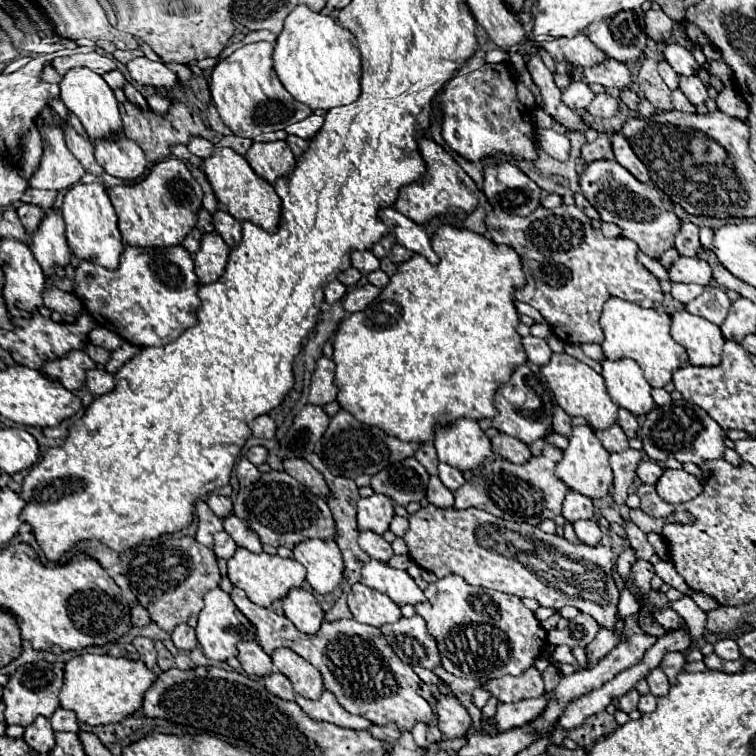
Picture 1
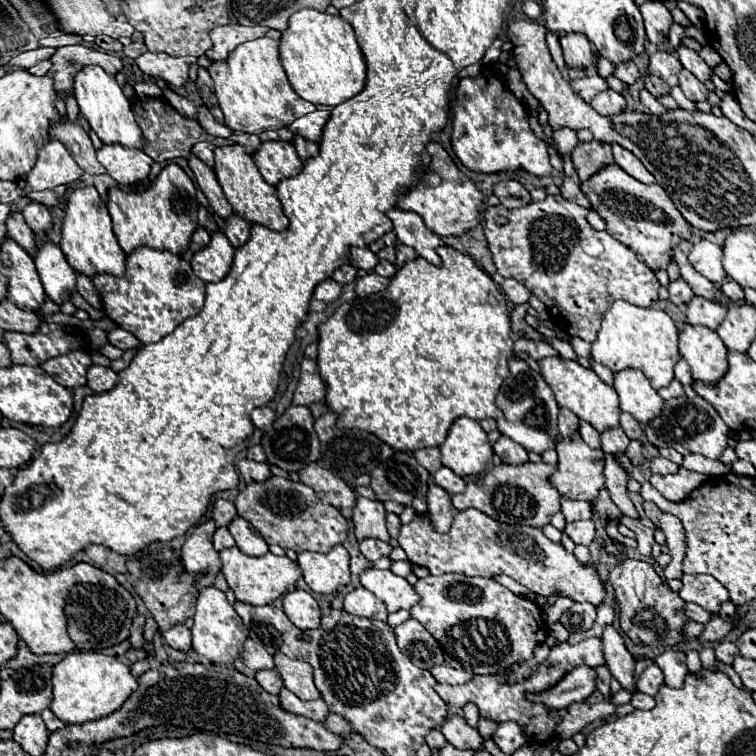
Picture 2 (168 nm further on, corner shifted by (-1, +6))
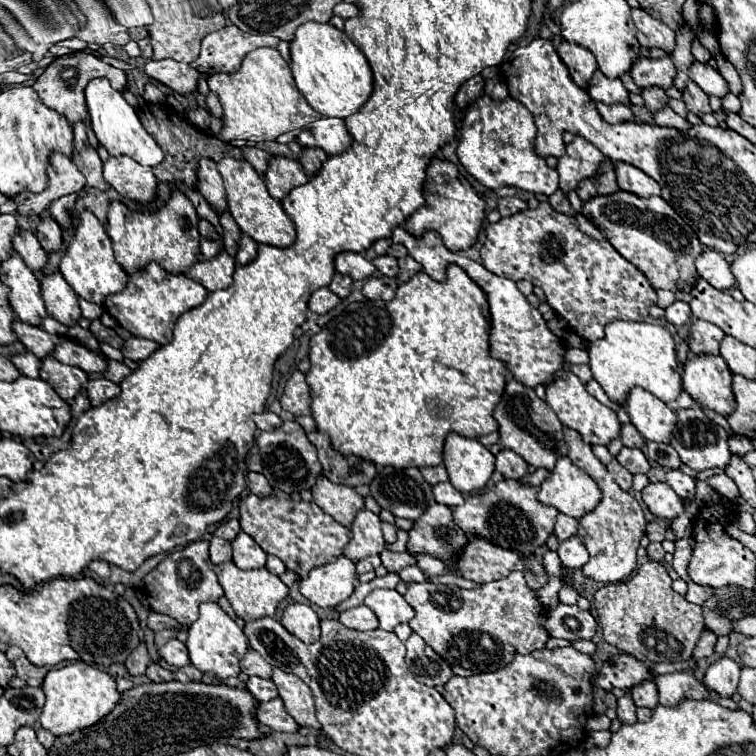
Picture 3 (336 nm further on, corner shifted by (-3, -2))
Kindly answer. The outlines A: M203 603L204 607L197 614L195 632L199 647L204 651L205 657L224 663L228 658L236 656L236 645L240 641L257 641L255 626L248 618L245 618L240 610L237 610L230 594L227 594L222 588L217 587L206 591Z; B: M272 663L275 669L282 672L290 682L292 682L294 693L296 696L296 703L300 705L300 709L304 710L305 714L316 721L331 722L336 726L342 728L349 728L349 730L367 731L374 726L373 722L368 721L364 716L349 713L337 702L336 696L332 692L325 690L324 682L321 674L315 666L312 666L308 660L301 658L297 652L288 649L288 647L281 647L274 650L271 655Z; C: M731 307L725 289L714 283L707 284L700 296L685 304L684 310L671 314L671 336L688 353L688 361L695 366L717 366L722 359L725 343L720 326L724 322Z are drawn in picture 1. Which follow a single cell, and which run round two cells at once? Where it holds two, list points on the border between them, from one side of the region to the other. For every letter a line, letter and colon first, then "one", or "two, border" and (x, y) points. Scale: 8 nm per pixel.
A: one
B: two, border (324, 689), (315, 699), (297, 695)
C: two, border (685, 309), (705, 317), (719, 327)

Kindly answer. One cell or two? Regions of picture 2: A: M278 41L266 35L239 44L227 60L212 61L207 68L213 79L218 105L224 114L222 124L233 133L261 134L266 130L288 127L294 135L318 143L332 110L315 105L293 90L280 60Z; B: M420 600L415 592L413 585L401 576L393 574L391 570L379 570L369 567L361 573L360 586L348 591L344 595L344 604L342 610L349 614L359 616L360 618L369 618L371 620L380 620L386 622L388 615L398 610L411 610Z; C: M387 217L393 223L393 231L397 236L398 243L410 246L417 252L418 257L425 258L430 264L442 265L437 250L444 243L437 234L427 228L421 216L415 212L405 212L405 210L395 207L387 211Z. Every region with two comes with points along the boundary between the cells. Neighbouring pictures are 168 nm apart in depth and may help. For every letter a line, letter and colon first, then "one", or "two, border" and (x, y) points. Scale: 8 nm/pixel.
A: two, border (316, 109), (300, 115), (288, 127)
B: two, border (360, 585), (368, 589), (384, 605), (388, 614)
C: one

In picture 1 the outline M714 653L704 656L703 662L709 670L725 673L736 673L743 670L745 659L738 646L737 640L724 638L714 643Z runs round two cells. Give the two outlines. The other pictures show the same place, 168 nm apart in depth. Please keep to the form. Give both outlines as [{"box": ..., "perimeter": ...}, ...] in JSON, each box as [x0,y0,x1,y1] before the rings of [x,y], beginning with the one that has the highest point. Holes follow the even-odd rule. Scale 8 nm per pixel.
[{"box":[713,638,743,661],"perimeter":[[[724,638],[715,642],[713,646],[714,653],[718,654],[724,660],[735,661],[743,659],[737,640]]]},{"box":[703,653,745,673],"perimeter":[[[713,653],[709,656],[704,656],[703,662],[709,670],[717,670],[725,673],[736,673],[743,670],[745,659],[728,661],[720,658],[718,654]]]}]

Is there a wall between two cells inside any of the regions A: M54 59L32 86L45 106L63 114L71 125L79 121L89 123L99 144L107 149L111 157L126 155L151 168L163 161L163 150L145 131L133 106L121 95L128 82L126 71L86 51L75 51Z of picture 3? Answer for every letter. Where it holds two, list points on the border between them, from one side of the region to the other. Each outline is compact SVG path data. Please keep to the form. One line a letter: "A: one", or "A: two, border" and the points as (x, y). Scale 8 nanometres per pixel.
A: two, border (120, 91), (115, 89), (103, 76), (91, 79), (83, 90), (87, 121)

